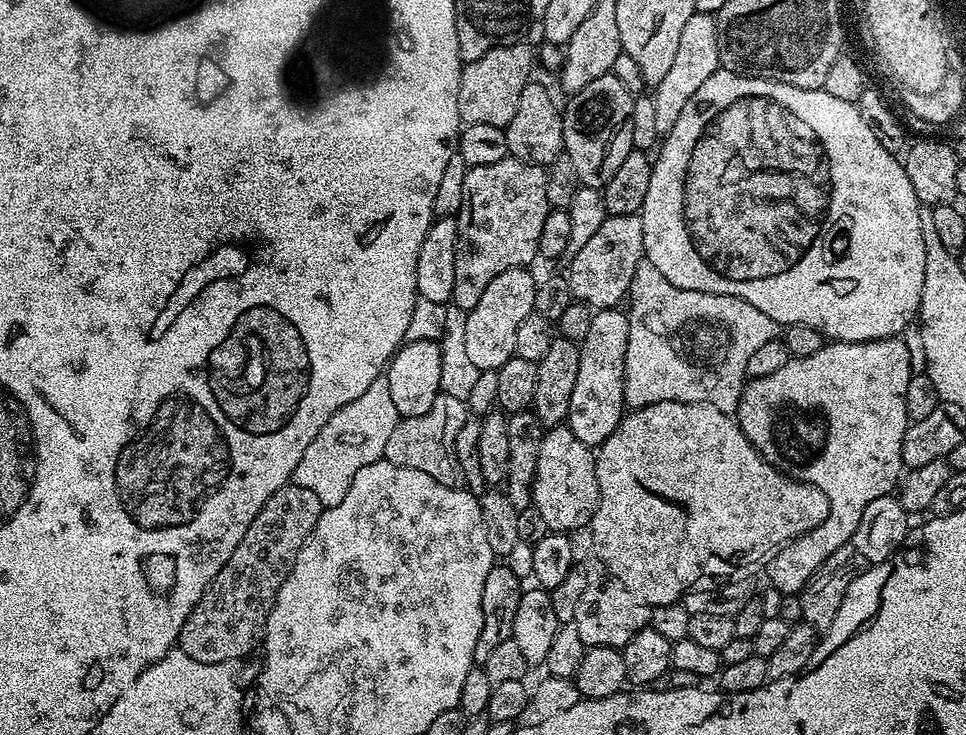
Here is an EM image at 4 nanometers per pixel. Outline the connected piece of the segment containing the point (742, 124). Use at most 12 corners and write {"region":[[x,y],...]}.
{"region":[[719,70],[638,213],[666,282],[896,338],[920,199],[859,107]]}

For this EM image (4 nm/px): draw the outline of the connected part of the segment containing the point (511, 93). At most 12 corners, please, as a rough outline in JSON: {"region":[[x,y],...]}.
{"region":[[527,43],[486,50],[460,70],[465,125],[507,128],[533,79]]}

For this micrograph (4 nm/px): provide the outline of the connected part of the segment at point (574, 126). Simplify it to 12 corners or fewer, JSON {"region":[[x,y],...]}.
{"region":[[611,74],[562,108],[563,155],[603,189],[632,146],[633,93]]}

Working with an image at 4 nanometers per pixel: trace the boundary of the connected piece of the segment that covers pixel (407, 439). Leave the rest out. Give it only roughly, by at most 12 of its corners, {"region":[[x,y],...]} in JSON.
{"region":[[443,394],[401,418],[384,459],[464,488],[454,438],[469,416]]}

